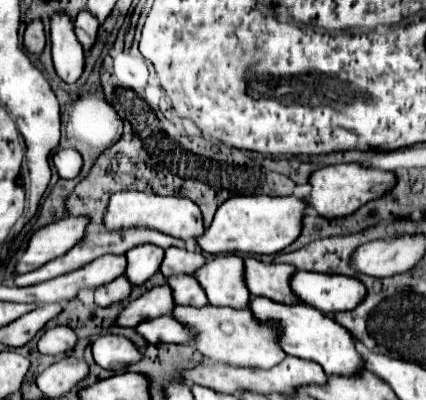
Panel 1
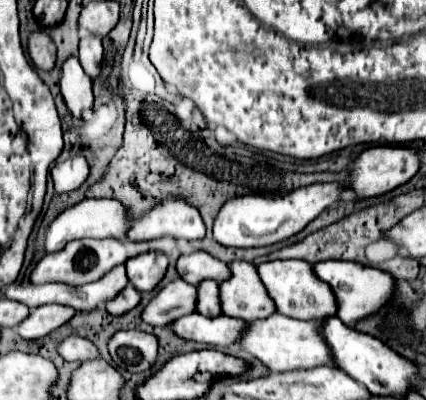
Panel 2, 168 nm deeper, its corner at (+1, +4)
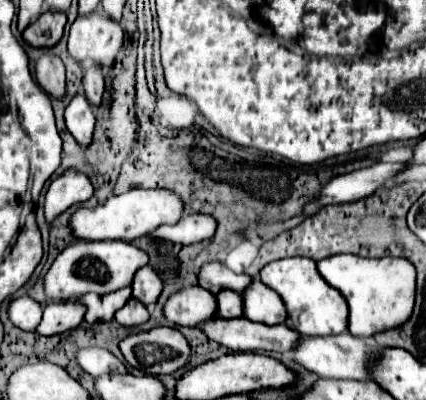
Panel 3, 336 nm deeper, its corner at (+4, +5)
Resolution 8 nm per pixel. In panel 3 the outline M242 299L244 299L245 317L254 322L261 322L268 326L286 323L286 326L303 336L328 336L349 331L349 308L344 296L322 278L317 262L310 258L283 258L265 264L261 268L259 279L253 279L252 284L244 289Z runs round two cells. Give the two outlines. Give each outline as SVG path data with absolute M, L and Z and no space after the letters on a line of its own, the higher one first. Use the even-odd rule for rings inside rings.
M305 257L275 260L261 268L259 279L281 297L287 309L286 326L303 336L328 336L349 331L349 308L344 296L322 278L317 262Z
M253 279L242 293L244 312L248 320L275 326L285 323L288 317L284 302L272 288L265 286L261 279Z

